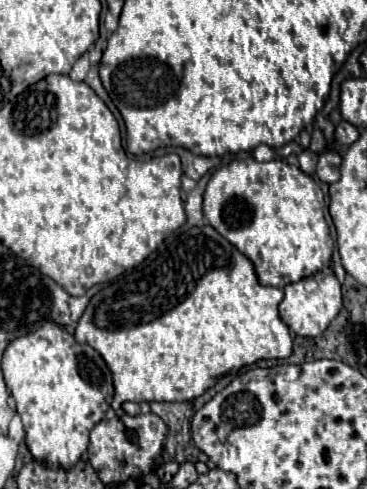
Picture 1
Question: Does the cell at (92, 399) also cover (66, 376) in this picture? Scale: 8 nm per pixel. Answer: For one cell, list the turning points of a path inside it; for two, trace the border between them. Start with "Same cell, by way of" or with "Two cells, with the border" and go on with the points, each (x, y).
Same cell, by way of (79, 384)

